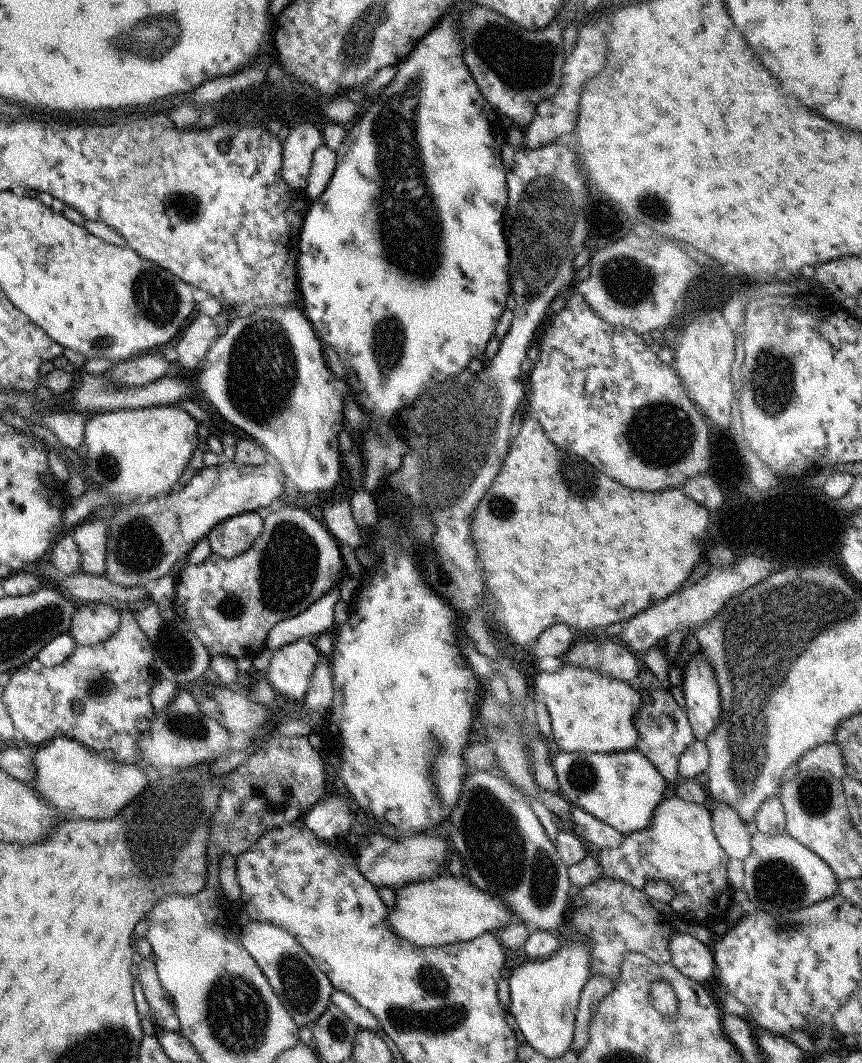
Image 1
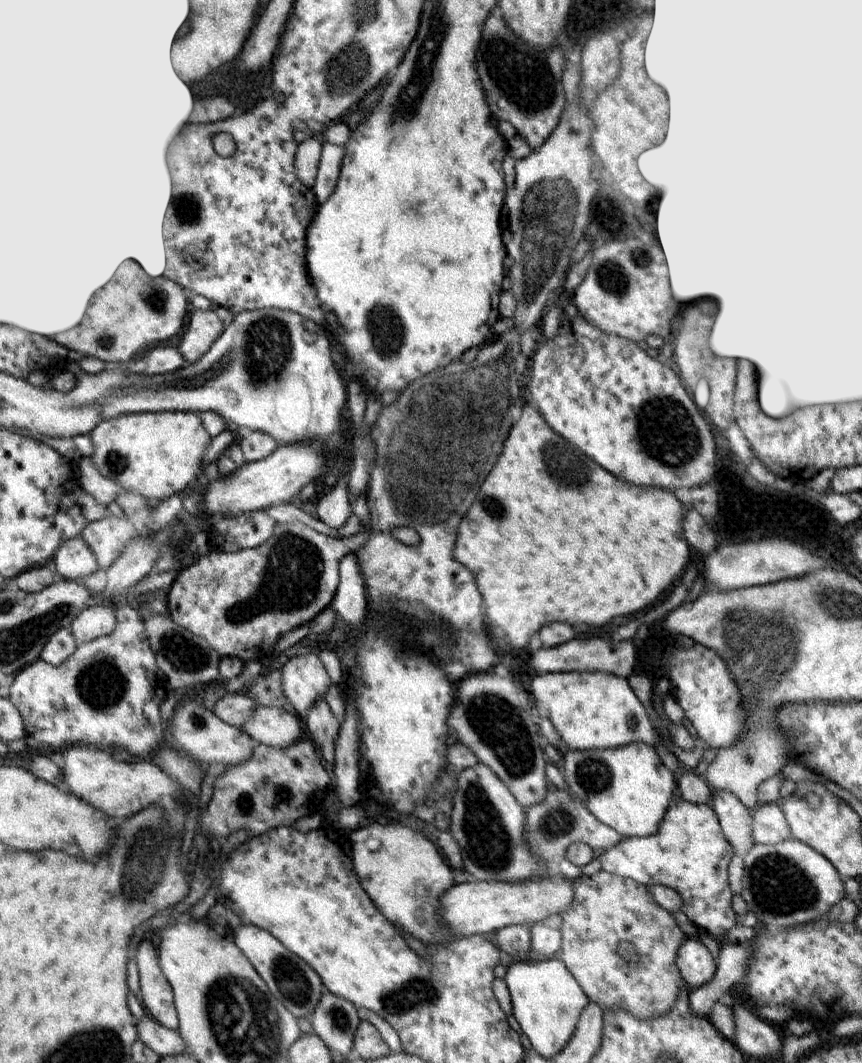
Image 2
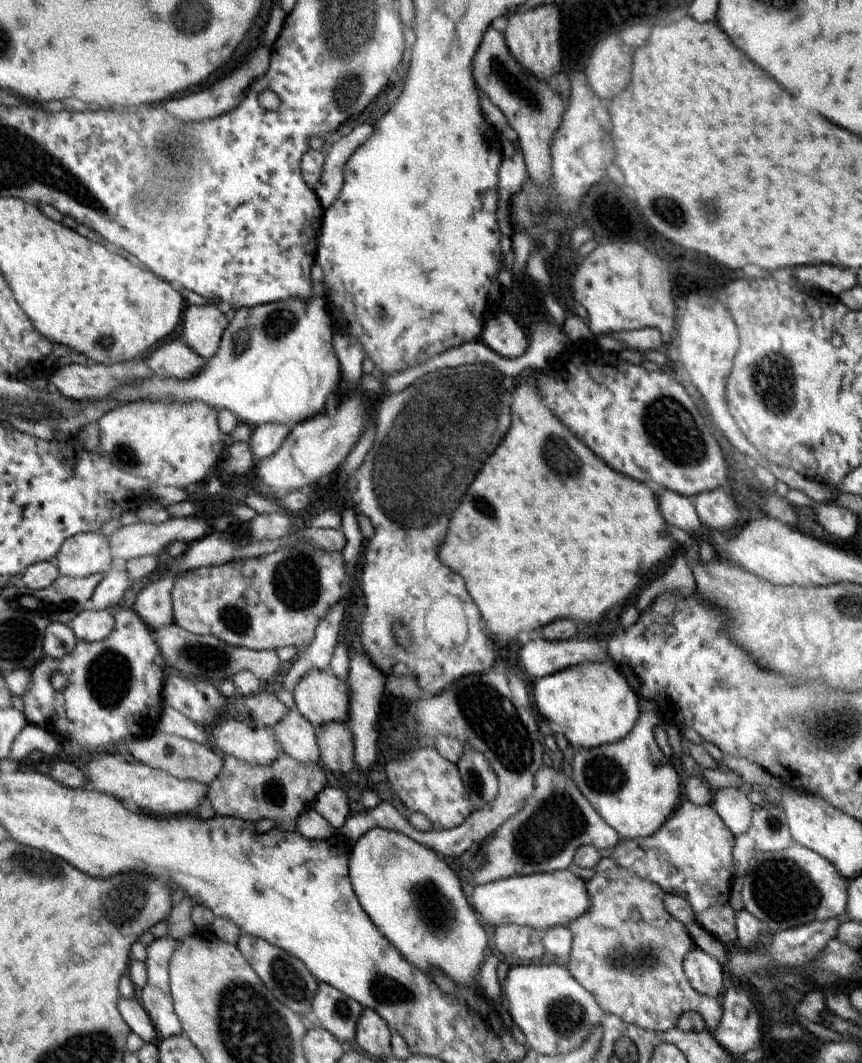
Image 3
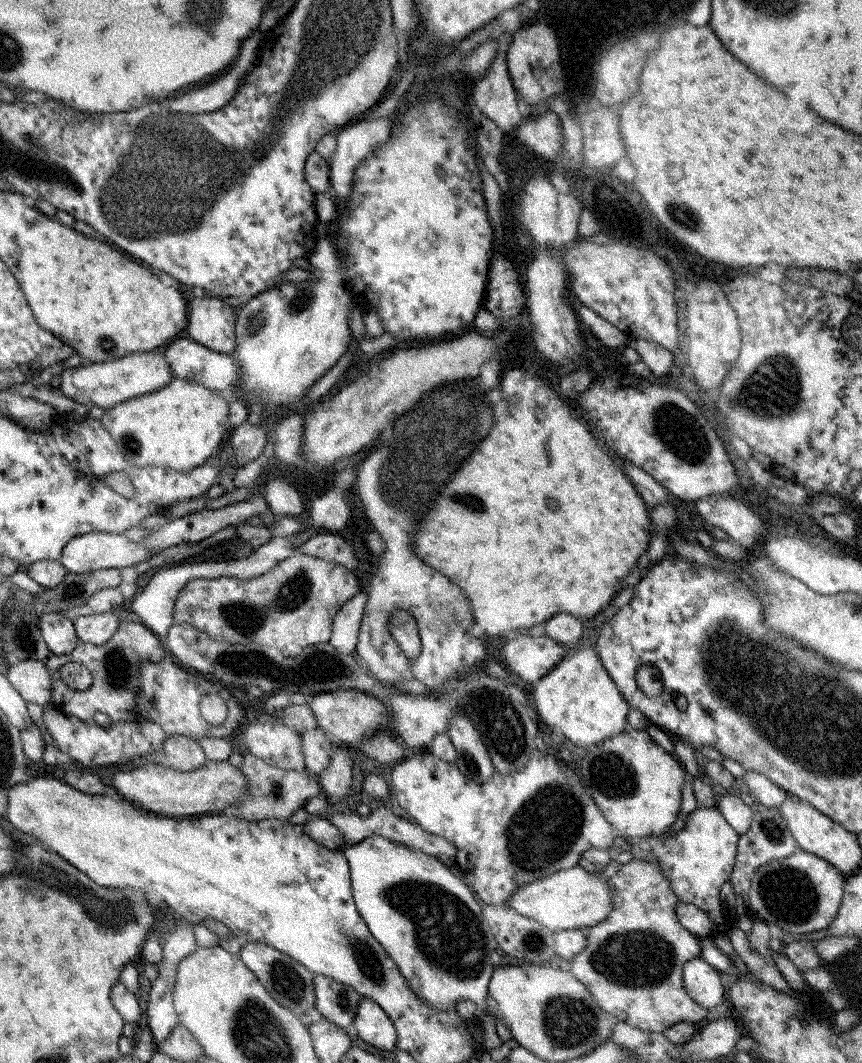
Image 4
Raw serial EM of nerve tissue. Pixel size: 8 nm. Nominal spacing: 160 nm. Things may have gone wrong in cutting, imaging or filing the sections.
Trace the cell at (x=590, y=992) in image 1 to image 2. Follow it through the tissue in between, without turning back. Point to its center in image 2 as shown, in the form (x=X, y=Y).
(x=586, y=1043)

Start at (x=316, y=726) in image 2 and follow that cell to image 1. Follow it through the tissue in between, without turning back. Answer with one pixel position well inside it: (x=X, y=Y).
(x=320, y=697)

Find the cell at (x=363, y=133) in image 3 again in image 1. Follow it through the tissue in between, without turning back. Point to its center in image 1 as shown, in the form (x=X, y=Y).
(x=324, y=164)

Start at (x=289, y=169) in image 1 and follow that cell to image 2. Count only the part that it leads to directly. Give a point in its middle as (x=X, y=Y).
(x=307, y=158)

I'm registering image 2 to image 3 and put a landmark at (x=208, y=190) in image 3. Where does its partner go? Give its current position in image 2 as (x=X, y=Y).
(x=208, y=190)

